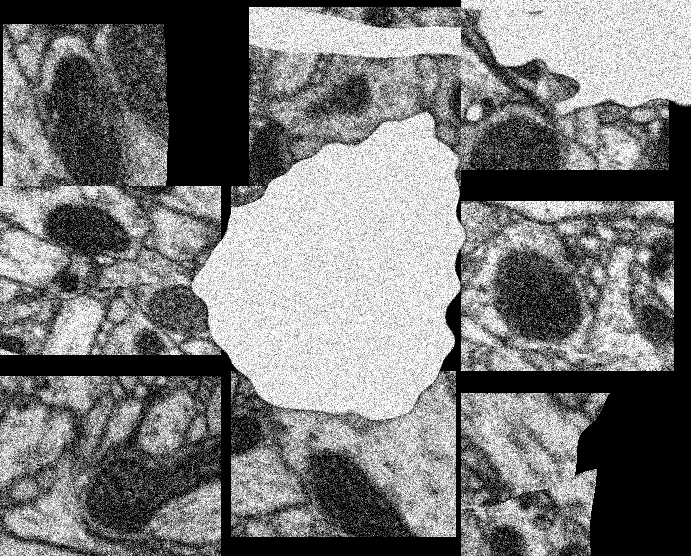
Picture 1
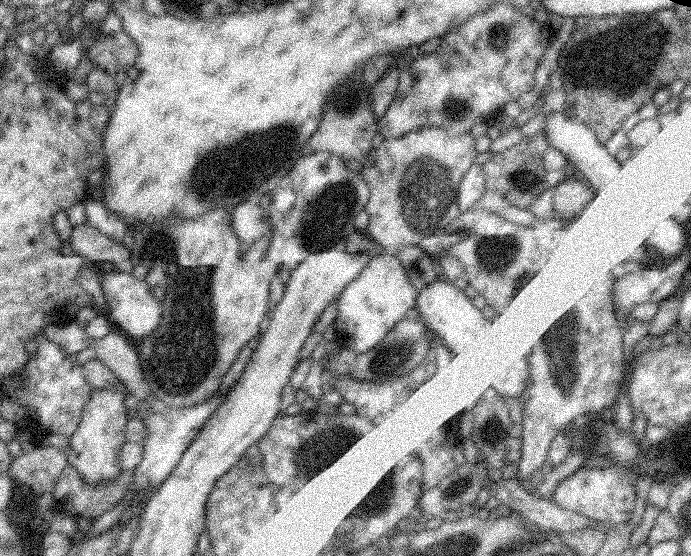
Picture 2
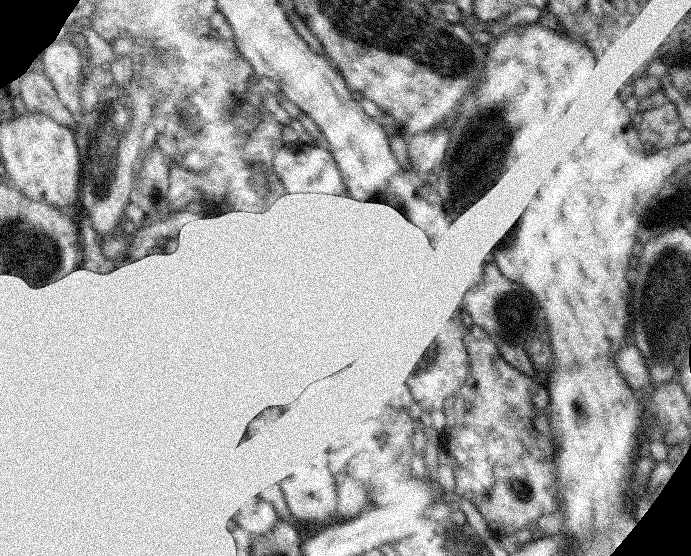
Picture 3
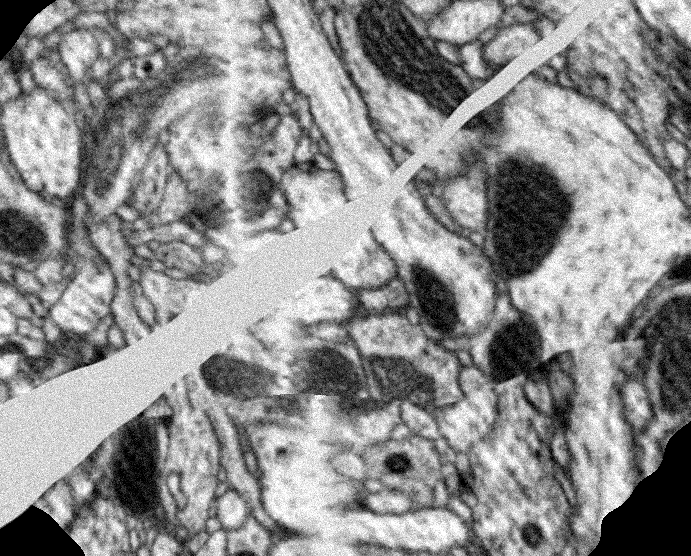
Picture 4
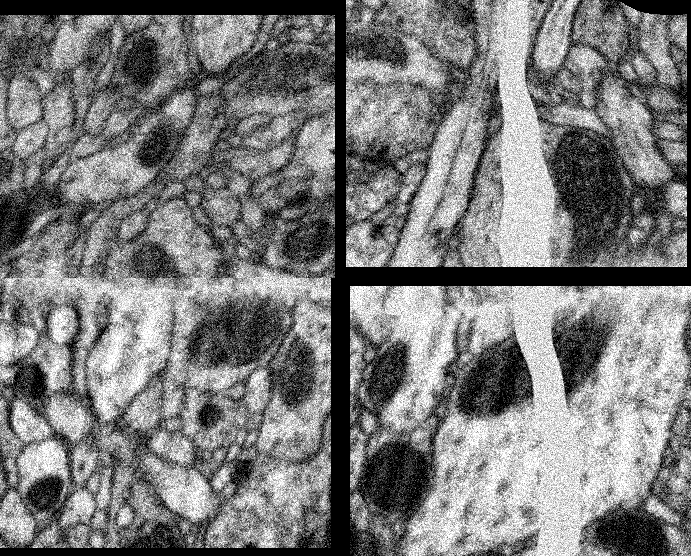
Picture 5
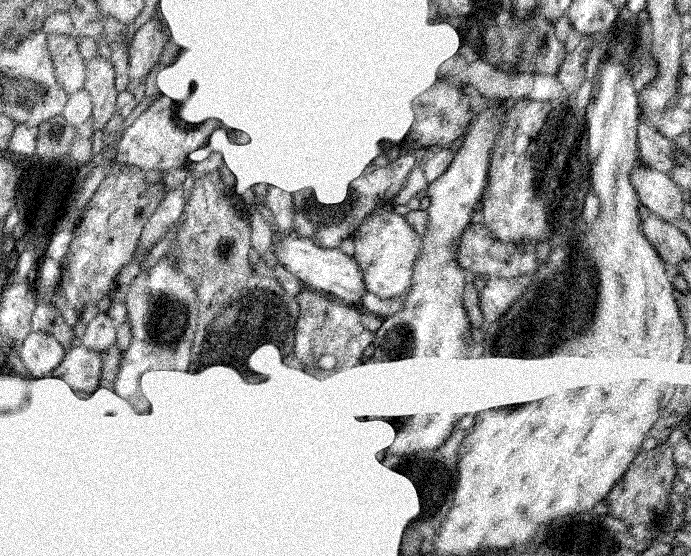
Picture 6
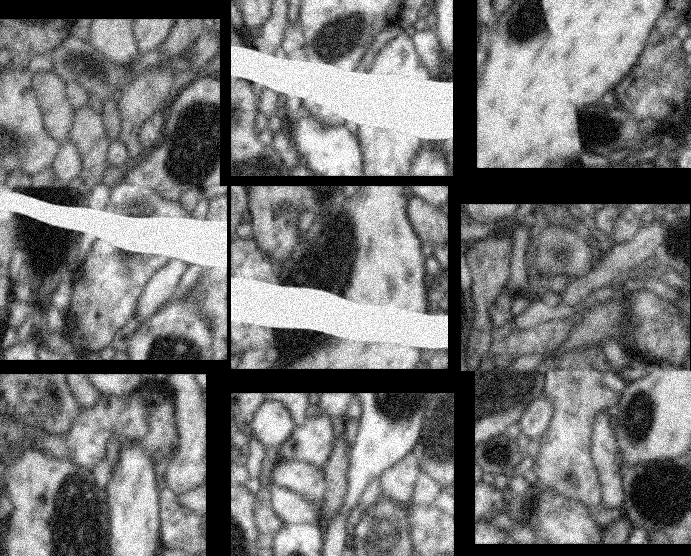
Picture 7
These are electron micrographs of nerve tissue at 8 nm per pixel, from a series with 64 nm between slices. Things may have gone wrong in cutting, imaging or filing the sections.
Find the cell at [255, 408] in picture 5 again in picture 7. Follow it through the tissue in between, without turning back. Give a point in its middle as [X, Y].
[534, 423]

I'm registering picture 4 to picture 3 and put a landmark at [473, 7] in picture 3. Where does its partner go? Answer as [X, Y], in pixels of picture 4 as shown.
[477, 53]

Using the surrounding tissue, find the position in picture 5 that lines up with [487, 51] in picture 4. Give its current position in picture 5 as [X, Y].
[663, 235]

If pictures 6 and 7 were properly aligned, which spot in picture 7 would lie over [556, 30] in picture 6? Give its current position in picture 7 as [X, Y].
[71, 381]

